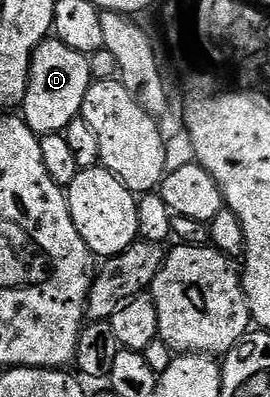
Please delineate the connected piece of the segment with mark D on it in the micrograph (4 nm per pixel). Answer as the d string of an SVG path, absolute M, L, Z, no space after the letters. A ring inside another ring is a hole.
M48 38L35 47L35 53L31 59L31 73L27 83L27 93L21 105L21 115L28 126L40 137L66 133L69 122L80 119L85 94L91 89L92 83L90 59L84 53L65 46L57 38Z

